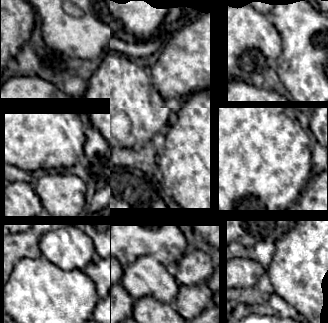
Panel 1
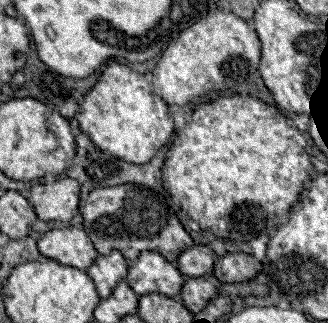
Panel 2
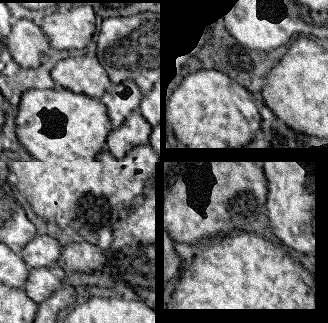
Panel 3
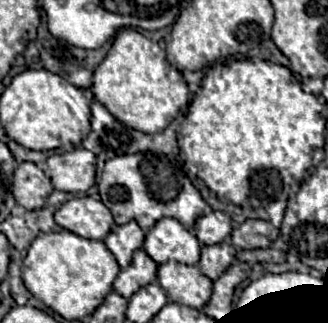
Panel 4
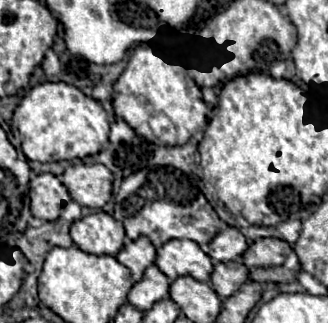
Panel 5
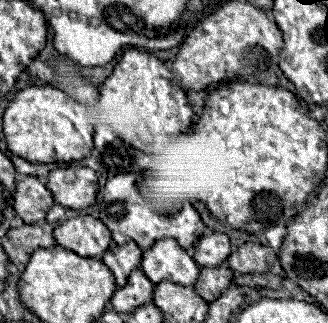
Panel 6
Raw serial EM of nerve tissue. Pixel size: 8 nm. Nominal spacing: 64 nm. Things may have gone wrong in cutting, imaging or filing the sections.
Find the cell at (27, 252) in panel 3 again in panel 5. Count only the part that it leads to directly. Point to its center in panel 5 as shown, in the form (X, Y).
(230, 245)

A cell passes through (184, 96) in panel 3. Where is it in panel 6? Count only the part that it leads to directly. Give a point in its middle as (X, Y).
(41, 124)

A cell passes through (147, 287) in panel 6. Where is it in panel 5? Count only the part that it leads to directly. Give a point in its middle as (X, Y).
(155, 287)

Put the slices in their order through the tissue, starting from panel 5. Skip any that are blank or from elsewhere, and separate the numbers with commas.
5, 1, 6, 4, 2, 3

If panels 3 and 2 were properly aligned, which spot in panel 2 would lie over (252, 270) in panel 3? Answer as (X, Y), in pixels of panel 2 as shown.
(246, 132)

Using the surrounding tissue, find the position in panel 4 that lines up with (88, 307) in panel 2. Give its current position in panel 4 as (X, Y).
(107, 277)

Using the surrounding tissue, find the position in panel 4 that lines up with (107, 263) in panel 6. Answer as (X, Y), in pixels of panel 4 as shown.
(109, 245)

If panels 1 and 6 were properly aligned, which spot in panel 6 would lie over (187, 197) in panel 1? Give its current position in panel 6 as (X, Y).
(213, 197)

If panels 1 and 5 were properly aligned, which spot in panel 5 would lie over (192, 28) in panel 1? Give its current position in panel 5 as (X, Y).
(225, 16)

